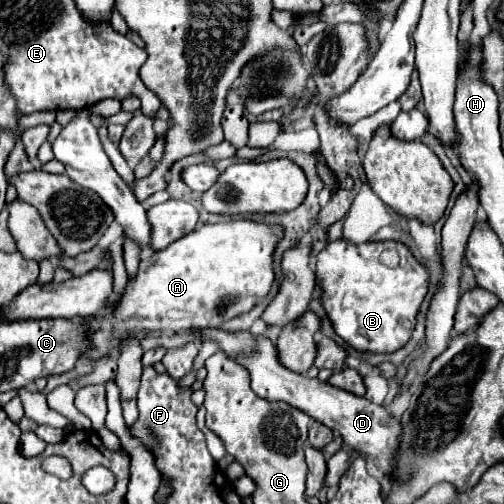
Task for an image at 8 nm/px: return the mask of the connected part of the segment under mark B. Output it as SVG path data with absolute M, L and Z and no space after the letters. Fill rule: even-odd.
M347 240L329 242L327 248L317 256L317 280L321 286L325 312L331 318L335 332L357 352L373 352L373 354L395 352L403 344L407 344L415 328L415 318L421 308L421 302L429 290L429 270L411 254L411 250L405 244L395 240L363 242L363 244L351 244ZM387 248L395 248L399 252L397 268L389 268L381 264L379 256Z

